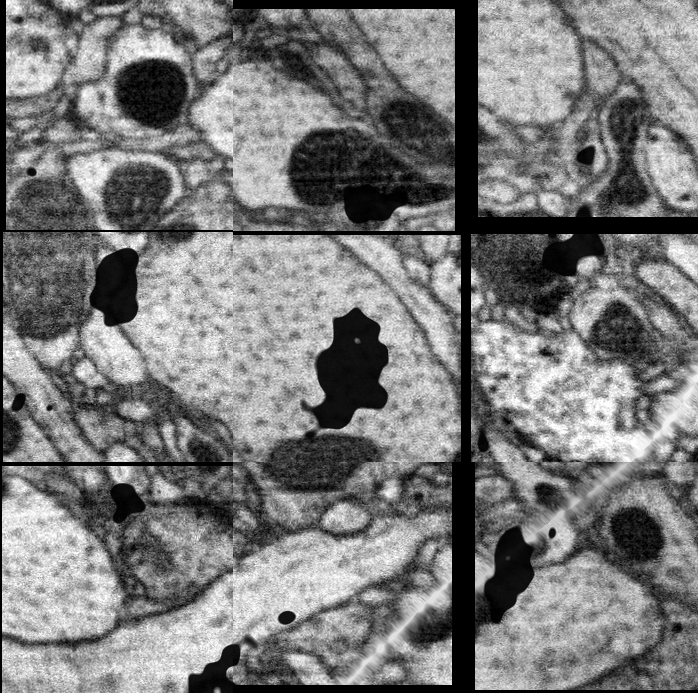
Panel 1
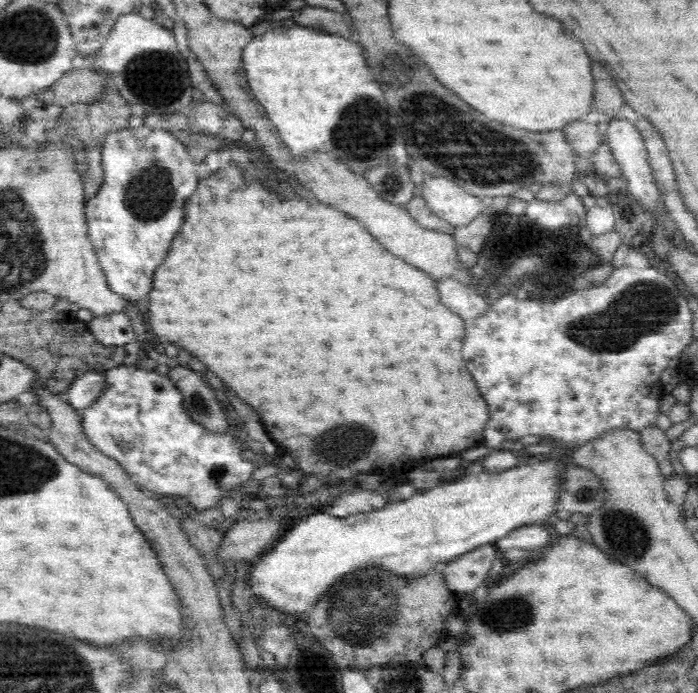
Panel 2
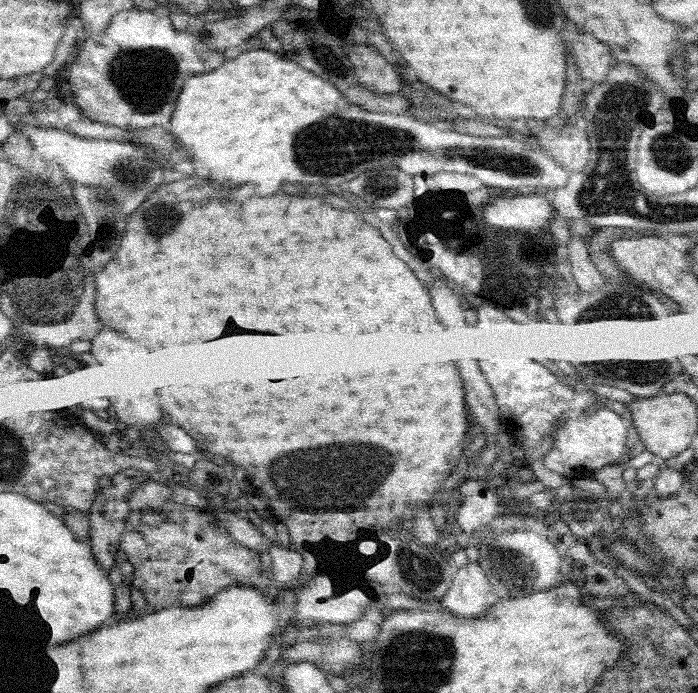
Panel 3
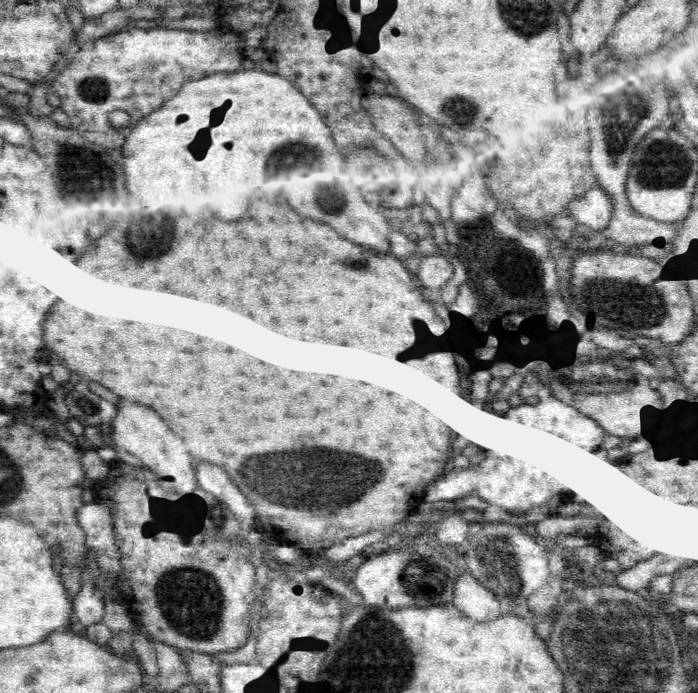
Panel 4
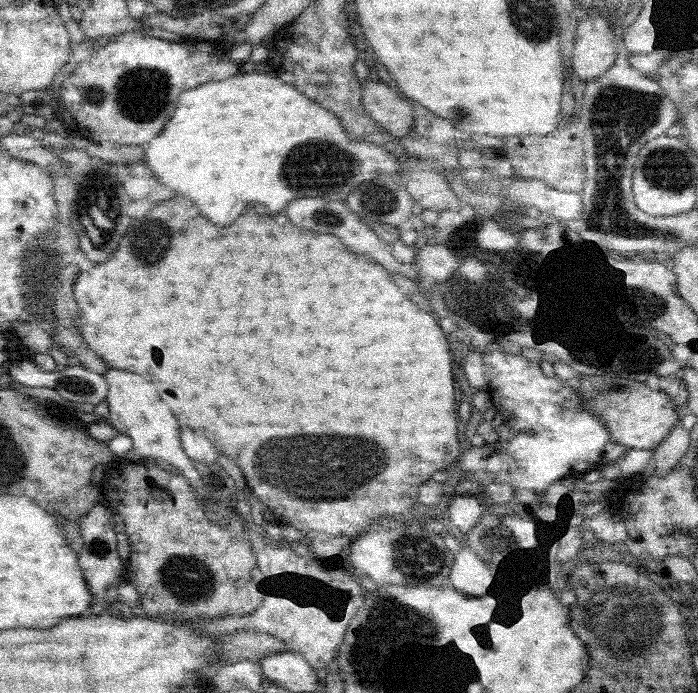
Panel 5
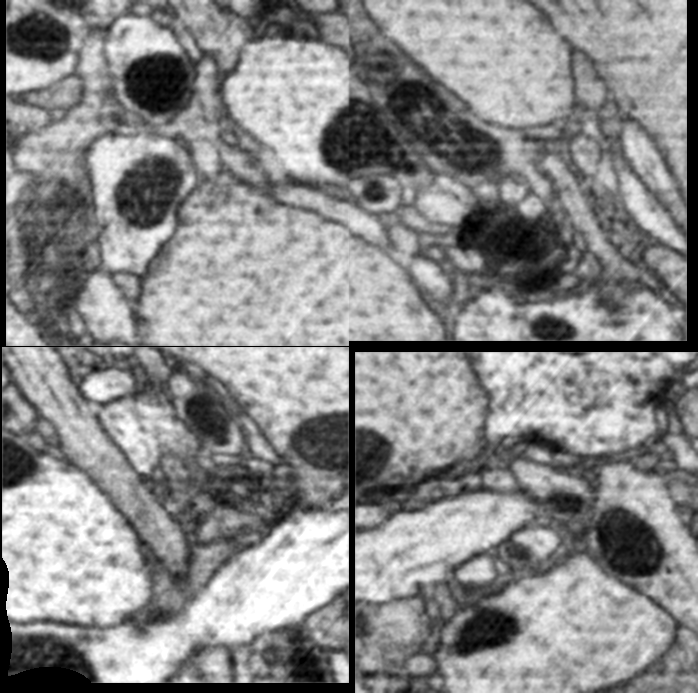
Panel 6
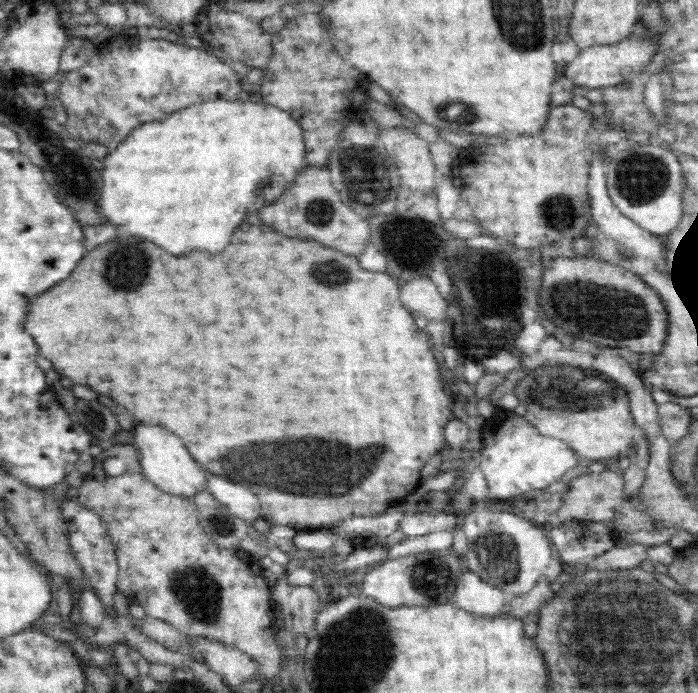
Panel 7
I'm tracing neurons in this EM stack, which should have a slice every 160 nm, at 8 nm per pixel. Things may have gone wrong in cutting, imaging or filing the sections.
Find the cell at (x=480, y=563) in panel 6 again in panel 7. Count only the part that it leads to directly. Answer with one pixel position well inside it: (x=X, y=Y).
(x=473, y=594)

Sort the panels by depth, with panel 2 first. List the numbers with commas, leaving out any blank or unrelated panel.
2, 6, 1, 3, 5, 4, 7

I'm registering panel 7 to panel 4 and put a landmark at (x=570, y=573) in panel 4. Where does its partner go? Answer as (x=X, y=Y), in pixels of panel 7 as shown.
(x=574, y=553)

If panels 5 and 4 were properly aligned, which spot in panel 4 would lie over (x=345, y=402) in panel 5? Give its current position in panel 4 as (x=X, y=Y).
(x=344, y=414)

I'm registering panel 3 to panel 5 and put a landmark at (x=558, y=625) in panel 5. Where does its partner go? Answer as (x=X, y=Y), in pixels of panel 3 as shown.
(x=560, y=638)

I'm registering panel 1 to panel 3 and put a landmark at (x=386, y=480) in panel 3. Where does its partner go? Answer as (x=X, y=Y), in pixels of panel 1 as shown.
(x=365, y=465)

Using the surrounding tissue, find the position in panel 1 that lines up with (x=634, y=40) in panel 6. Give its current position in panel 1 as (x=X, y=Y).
(x=653, y=37)

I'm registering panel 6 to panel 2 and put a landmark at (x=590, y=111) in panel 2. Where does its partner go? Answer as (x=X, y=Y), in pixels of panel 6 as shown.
(x=578, y=105)

